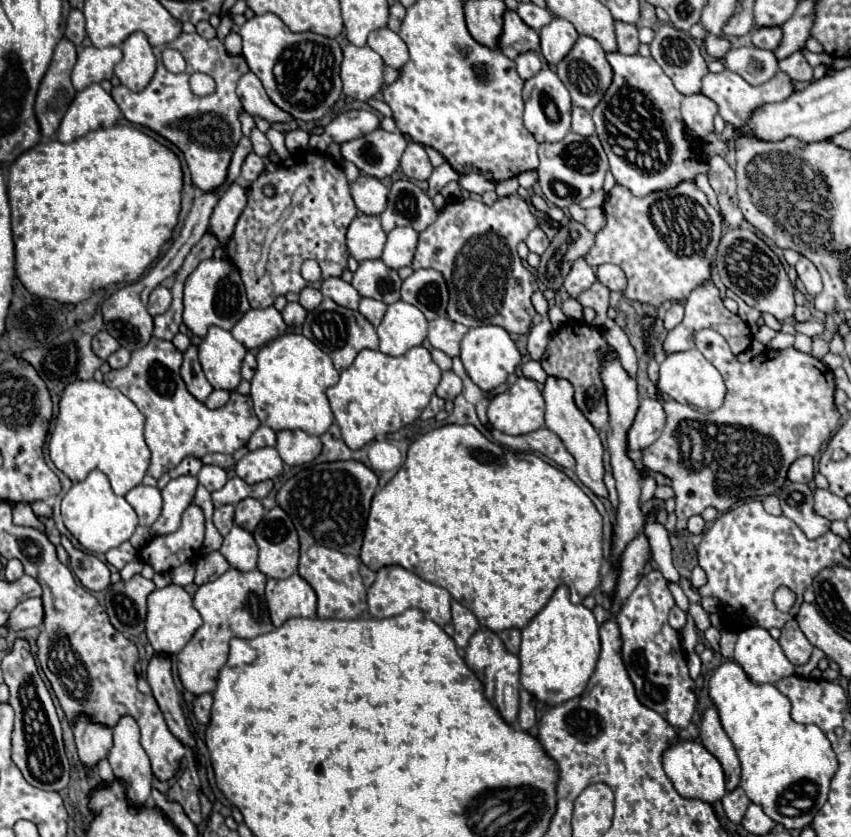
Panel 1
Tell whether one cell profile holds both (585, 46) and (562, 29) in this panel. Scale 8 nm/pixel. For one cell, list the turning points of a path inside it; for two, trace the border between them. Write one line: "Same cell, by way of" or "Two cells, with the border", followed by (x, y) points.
Two cells, with the border (554, 67), (569, 54), (580, 35)

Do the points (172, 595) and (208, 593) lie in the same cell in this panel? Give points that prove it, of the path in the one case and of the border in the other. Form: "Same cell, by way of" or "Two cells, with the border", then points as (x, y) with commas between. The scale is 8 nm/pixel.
Two cells, with the border (175, 656), (183, 650), (189, 643), (189, 640), (193, 638), (195, 632), (203, 625), (201, 614), (193, 606), (192, 597)

